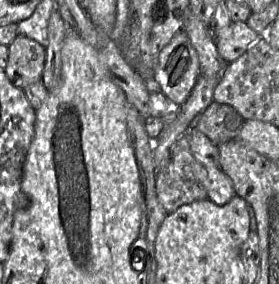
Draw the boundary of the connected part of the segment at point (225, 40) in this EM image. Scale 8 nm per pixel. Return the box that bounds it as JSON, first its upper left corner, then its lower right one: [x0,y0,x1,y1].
[215,22,260,63]

